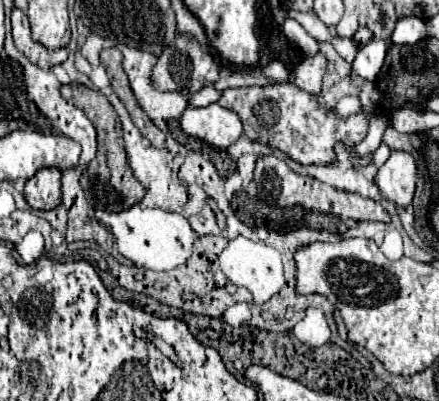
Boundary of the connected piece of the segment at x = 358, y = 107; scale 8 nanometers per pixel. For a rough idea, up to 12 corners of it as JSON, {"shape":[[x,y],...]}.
{"shape":[[358,96],[342,98],[336,108],[340,116],[362,112]]}

